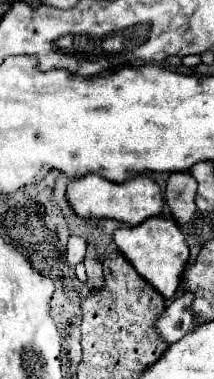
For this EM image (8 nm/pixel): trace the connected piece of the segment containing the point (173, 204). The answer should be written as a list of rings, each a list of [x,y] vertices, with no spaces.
[[[172,173],[166,183],[166,203],[178,223],[188,223],[196,217],[196,179],[190,173]]]

